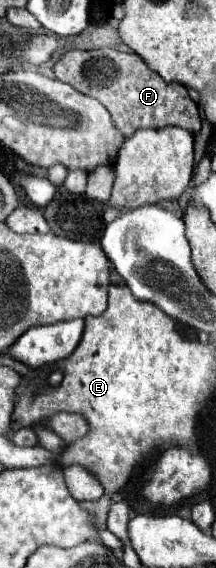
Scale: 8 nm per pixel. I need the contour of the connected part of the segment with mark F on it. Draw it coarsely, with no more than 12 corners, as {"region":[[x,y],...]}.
{"region":[[68,50],[56,78],[130,138],[200,130],[198,104],[138,54]]}

